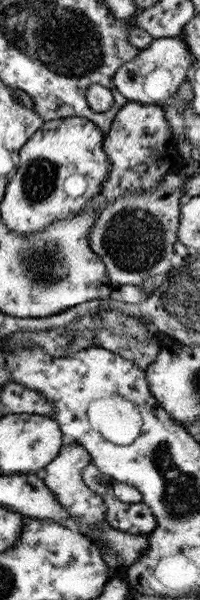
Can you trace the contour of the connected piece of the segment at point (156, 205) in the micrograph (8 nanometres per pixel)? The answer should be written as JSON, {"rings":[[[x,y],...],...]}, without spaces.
{"rings":[[[163,181],[157,191],[149,195],[119,196],[99,211],[88,231],[87,246],[103,262],[108,280],[114,286],[137,286],[152,275],[169,272],[169,259],[173,257],[173,244],[177,241],[180,201],[179,187]]]}

